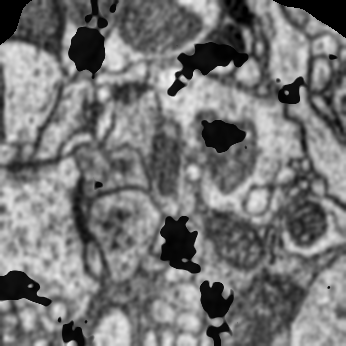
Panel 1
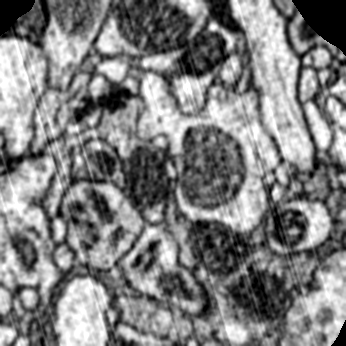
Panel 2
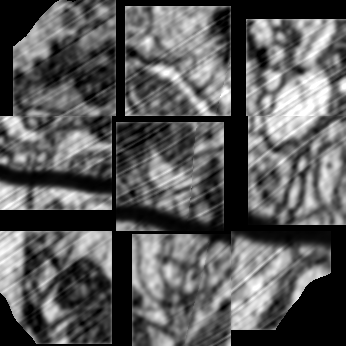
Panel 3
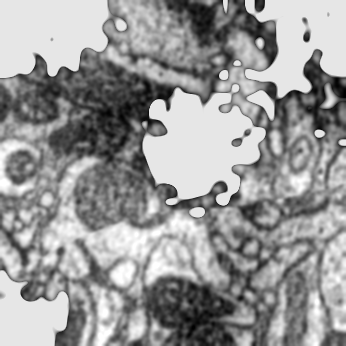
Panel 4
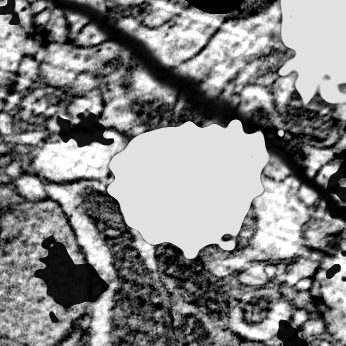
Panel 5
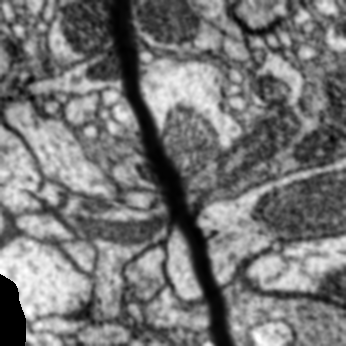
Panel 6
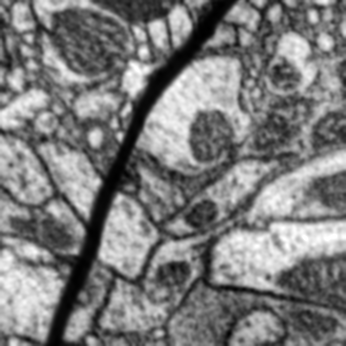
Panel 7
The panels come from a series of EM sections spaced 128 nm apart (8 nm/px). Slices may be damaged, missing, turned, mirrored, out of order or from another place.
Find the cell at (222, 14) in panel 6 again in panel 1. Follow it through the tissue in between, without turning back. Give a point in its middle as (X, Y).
(321, 74)

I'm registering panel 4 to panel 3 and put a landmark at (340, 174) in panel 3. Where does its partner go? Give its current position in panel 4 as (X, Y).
(306, 116)

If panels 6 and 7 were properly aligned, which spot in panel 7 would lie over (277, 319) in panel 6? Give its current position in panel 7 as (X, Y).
(272, 306)

